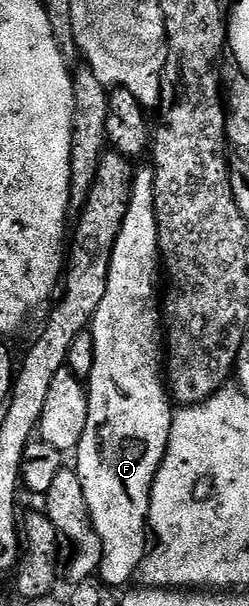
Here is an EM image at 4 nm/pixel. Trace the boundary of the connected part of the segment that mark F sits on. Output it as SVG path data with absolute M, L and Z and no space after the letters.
M151 165L135 171L132 179L132 195L126 208L126 220L118 232L114 252L110 256L110 276L106 280L106 296L98 304L98 312L92 317L90 331L94 344L93 370L86 379L88 391L88 415L86 432L76 445L74 469L82 480L86 492L86 504L94 528L102 540L102 564L98 571L100 581L113 588L127 587L131 578L137 577L142 560L150 550L148 509L152 485L158 468L166 456L166 448L172 431L173 403L170 390L162 373L162 355L166 350L166 338L162 333L162 298L156 295L156 281L162 278L162 255L158 220L154 208L154 176Z

